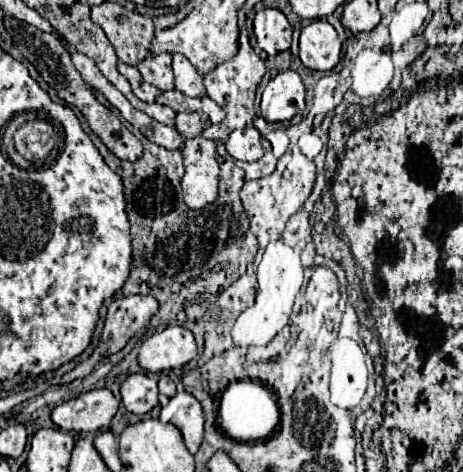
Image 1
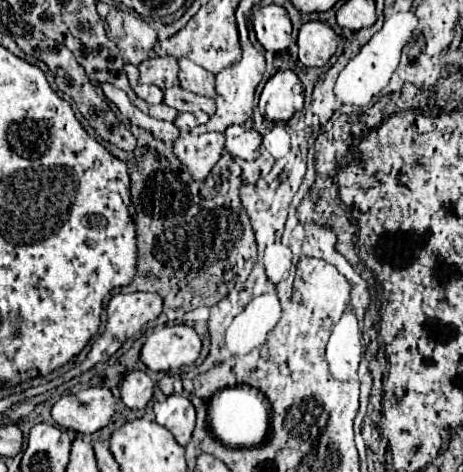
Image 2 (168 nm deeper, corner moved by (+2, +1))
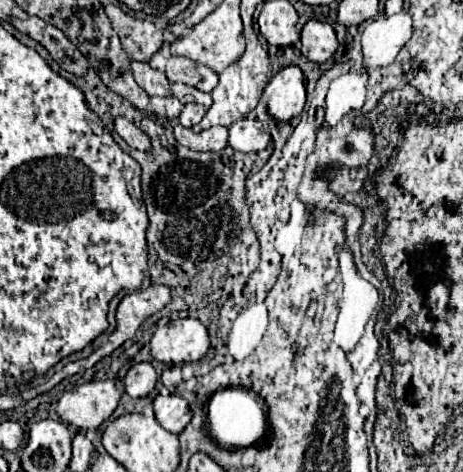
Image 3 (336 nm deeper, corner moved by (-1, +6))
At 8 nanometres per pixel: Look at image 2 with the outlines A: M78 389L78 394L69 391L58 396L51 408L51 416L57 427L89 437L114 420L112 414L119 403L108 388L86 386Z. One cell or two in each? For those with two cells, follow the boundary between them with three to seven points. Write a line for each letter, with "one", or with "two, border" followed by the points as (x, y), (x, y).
A: one

